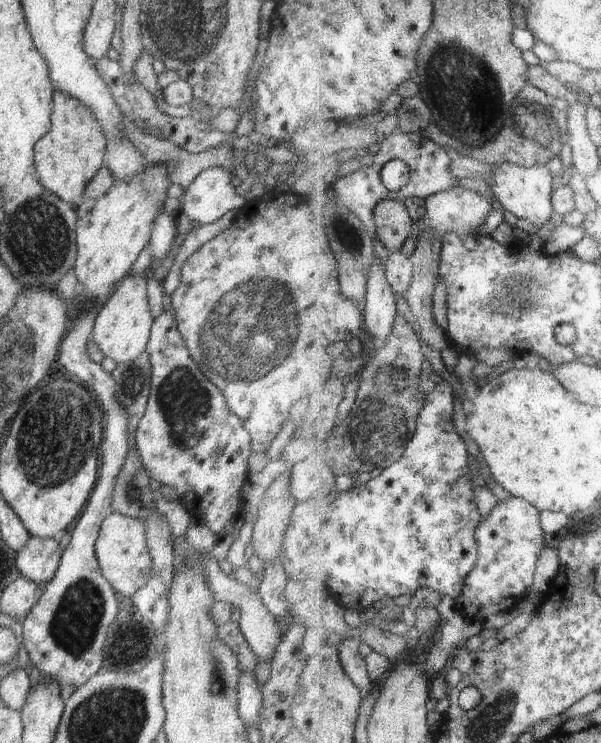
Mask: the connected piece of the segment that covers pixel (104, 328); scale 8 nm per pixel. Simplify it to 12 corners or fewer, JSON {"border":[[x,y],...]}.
{"border":[[128,275],[97,312],[94,342],[116,364],[147,348],[144,275]]}

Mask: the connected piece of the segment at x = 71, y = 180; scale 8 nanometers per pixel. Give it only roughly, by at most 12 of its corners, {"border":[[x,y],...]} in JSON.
{"border":[[54,90],[50,128],[34,146],[40,183],[75,209],[102,168],[92,112]]}

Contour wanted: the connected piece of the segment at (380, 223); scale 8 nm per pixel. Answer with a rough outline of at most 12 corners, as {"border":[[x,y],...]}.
{"border":[[383,200],[375,210],[377,234],[402,251],[416,224],[404,201]]}

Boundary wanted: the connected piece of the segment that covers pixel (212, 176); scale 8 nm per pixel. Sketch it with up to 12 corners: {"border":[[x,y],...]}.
{"border":[[210,168],[183,190],[181,213],[200,225],[238,211],[233,173]]}

